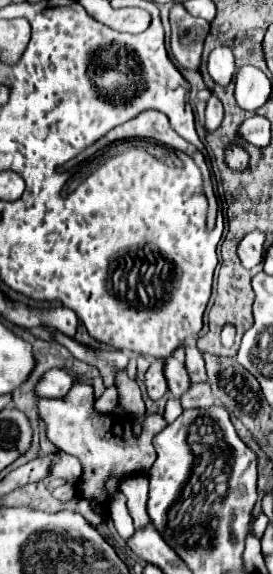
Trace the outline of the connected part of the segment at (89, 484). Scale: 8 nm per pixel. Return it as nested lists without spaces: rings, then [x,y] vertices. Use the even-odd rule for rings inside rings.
[[[74,384],[74,388],[64,398],[40,398],[38,400],[40,418],[46,424],[48,440],[59,450],[76,456],[84,468],[84,476],[80,480],[80,492],[92,502],[92,508],[98,514],[104,514],[106,510],[106,490],[104,482],[110,474],[114,474],[118,480],[130,474],[146,474],[150,470],[150,464],[154,464],[154,446],[152,438],[166,428],[166,420],[160,414],[150,414],[144,422],[144,432],[136,440],[134,436],[124,436],[123,428],[113,428],[115,424],[122,423],[122,417],[113,414],[98,414],[94,410],[94,394],[92,386],[88,384]]]

